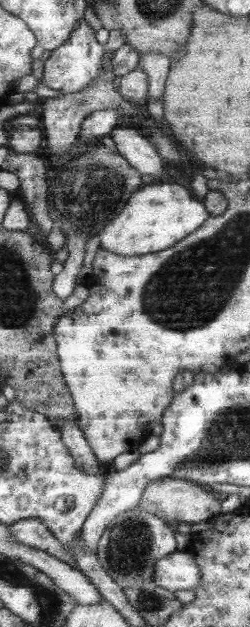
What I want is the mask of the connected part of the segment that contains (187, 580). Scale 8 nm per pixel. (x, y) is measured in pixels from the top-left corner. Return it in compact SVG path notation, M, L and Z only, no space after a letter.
M187 549L177 550L156 564L154 582L167 590L192 590L201 584L202 572L196 558Z

